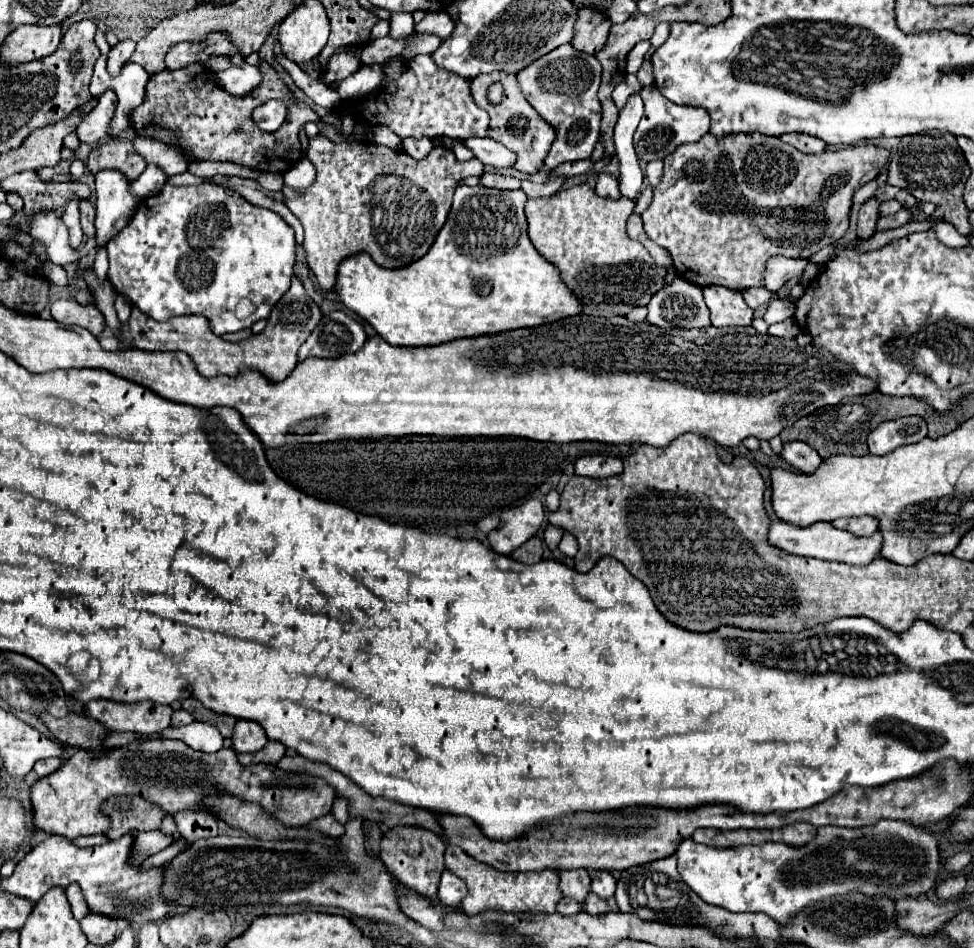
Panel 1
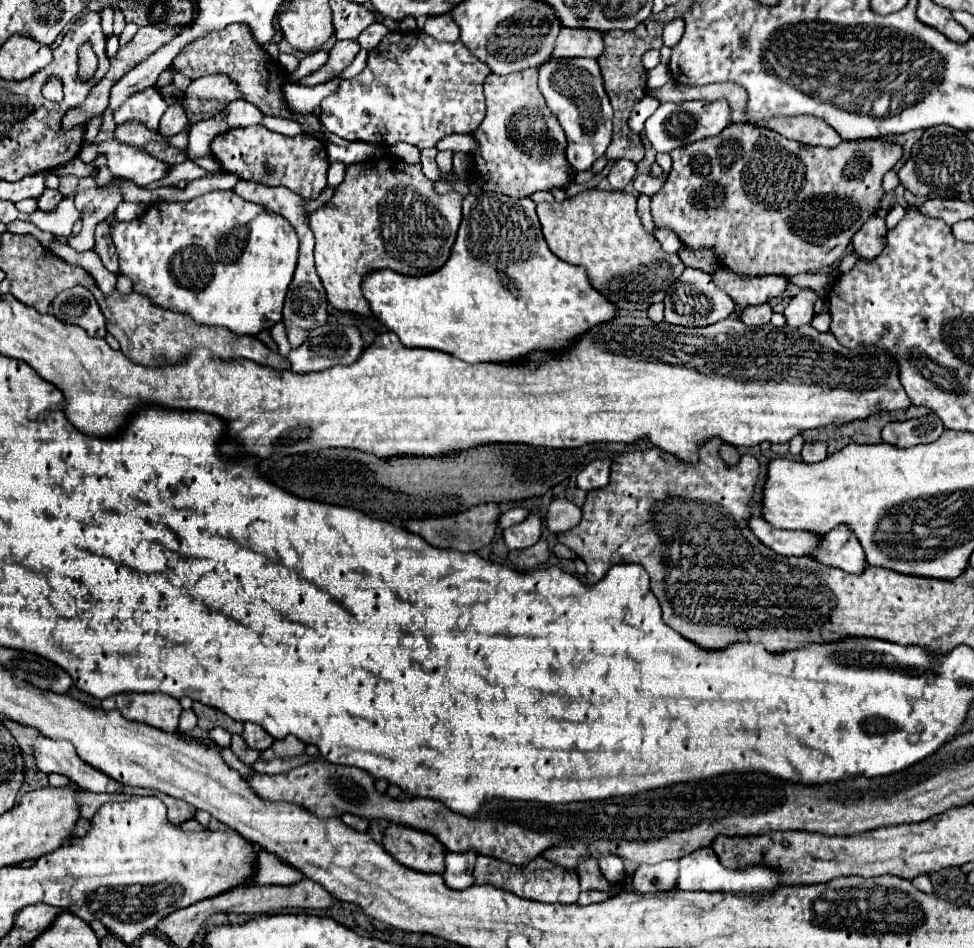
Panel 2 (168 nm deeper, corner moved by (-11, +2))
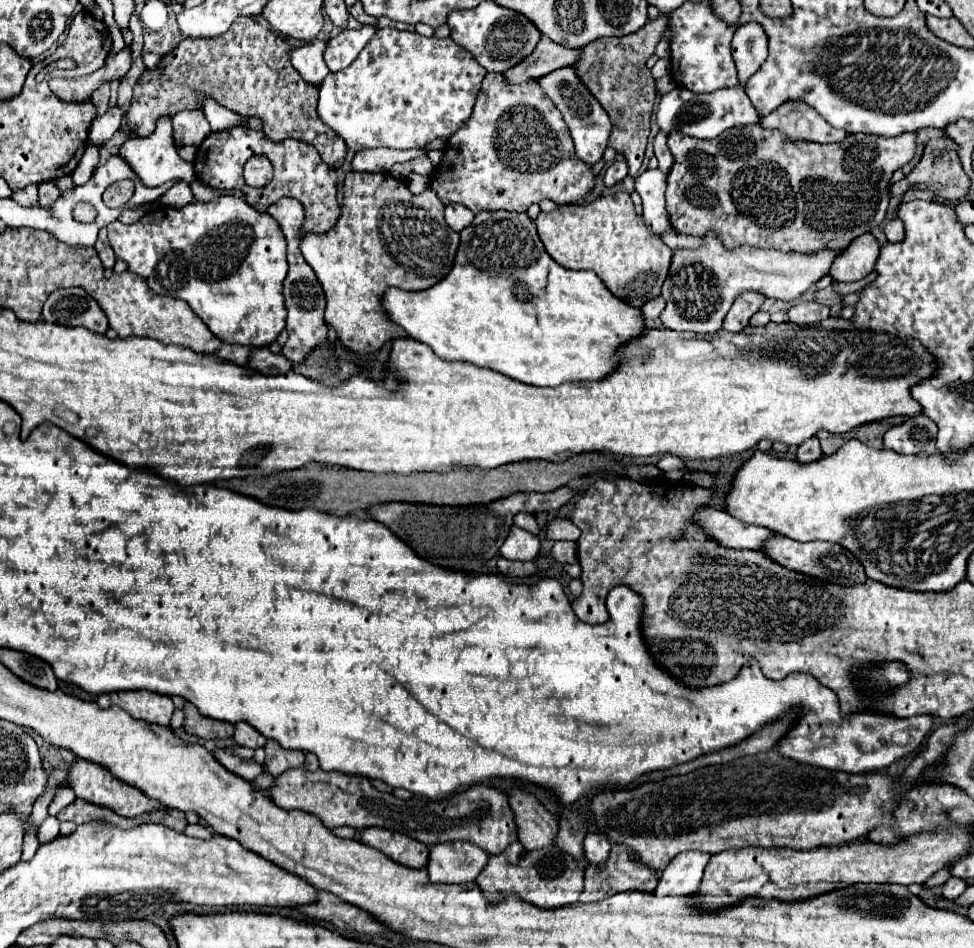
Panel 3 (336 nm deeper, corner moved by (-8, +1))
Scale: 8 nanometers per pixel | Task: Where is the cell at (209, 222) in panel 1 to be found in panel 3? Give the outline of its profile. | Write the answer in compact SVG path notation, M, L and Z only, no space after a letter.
M221 196L211 202L193 202L179 210L161 206L129 226L115 220L107 230L111 248L129 264L131 272L145 278L157 294L187 302L219 340L265 348L275 342L285 328L287 310L283 304L283 280L287 274L287 244L277 220L247 206L245 200Z

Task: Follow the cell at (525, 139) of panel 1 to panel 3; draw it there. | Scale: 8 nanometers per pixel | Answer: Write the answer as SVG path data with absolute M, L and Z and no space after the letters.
M487 74L471 118L447 140L445 156L433 170L429 186L437 192L437 198L445 206L453 202L463 204L473 214L483 210L527 212L531 204L539 204L541 200L553 200L557 206L577 204L585 194L593 190L595 176L591 166L579 162L561 112L547 98L547 94L543 94L537 80L507 84L501 74Z

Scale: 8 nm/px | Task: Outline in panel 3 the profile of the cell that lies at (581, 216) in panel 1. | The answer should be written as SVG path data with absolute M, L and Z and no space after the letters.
M627 192L601 196L585 206L557 206L549 214L541 212L535 224L547 254L559 266L569 270L593 270L605 286L627 304L641 308L647 300L661 294L673 252L661 238L655 238L655 234L647 230L643 218L633 210Z

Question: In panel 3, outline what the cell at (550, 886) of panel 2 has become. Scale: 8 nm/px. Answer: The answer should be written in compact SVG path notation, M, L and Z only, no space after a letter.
M513 842L503 854L491 856L487 870L477 878L477 886L485 892L489 902L499 902L505 896L521 898L537 908L553 910L567 904L575 904L583 892L583 868L571 858L571 854L551 846L547 850L525 850L521 842Z

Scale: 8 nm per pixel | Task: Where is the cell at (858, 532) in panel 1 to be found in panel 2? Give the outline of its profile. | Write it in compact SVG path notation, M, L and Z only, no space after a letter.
M838 525L824 535L820 551L814 551L812 557L828 567L838 567L848 573L862 573L866 569L866 555L858 537L850 533L848 525Z

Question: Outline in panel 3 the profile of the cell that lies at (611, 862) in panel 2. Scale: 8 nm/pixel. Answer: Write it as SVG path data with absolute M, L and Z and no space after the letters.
M587 834L583 840L583 852L589 864L601 864L607 860L611 844L603 834Z

